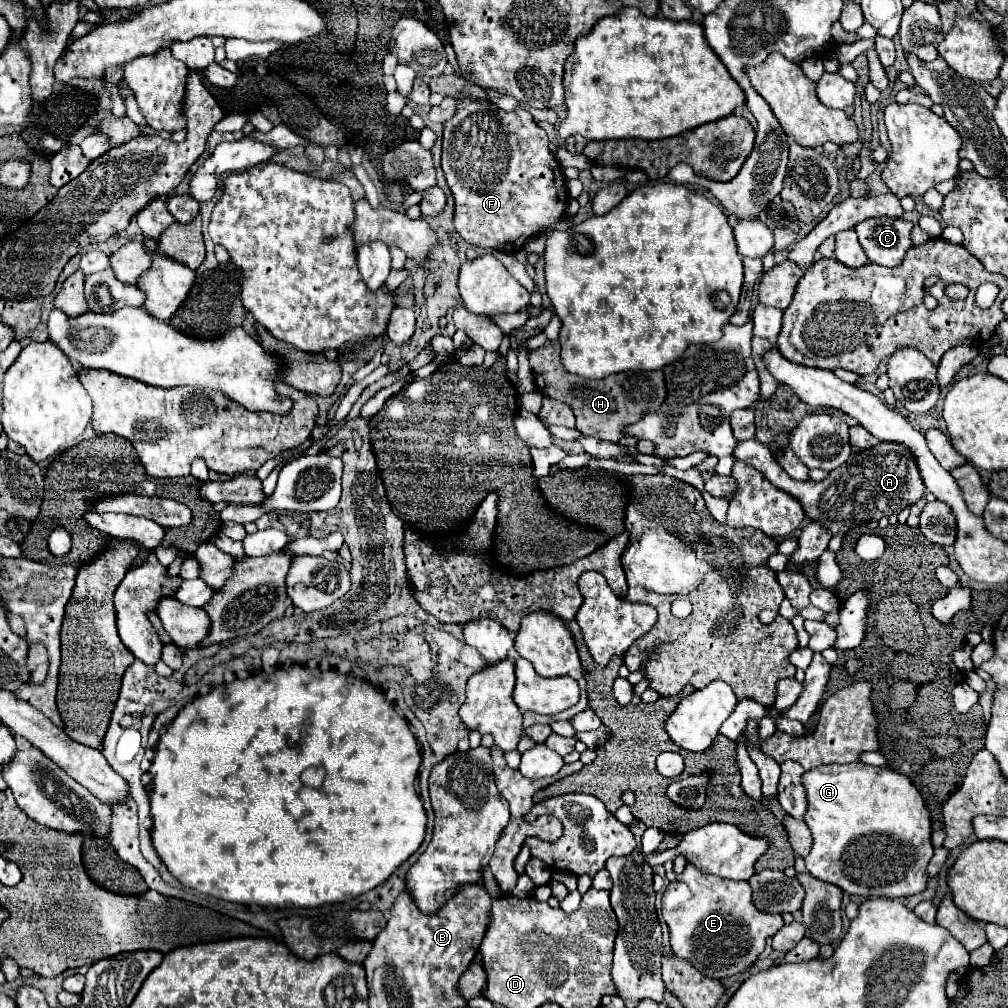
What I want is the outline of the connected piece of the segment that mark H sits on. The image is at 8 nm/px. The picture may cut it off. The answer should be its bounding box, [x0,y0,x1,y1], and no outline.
[530,340,666,442]

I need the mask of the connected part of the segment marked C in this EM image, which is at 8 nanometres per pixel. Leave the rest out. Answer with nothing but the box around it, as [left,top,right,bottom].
[856,218,912,266]

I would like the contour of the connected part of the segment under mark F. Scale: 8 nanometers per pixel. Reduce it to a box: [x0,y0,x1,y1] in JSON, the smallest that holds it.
[442,98,568,254]

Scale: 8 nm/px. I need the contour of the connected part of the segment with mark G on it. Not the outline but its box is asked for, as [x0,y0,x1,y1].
[802,762,934,898]

